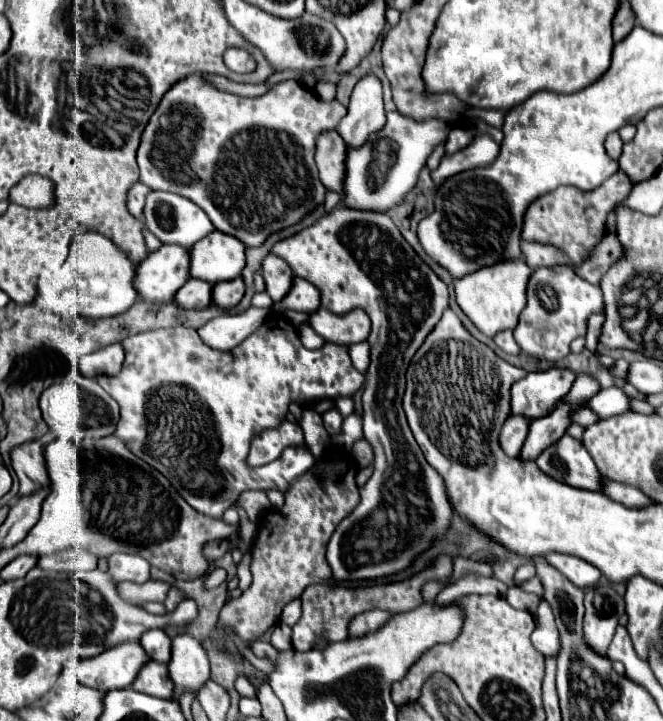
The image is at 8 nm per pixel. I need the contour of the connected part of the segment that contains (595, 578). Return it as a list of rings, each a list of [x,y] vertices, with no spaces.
[[[545,554],[543,556],[543,560],[549,564],[549,566],[553,566],[553,568],[557,568],[569,582],[573,582],[577,588],[591,588],[591,586],[595,586],[597,582],[599,582],[599,578],[601,578],[601,572],[593,566],[593,564],[589,564],[589,562],[585,562],[585,560],[581,560],[581,558],[575,558],[575,556],[567,556],[567,554]]]

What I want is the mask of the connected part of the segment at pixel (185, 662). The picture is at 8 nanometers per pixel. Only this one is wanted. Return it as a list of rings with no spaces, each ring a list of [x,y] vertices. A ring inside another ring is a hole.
[[[181,632],[173,638],[173,652],[169,660],[169,676],[175,684],[175,700],[185,690],[197,692],[211,676],[211,664],[207,652],[193,634]]]

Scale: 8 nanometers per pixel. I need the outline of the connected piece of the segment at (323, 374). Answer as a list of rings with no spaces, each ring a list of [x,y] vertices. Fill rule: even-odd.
[[[283,314],[269,316],[251,336],[227,352],[209,348],[203,344],[197,330],[185,326],[129,336],[123,340],[123,348],[125,362],[121,372],[115,376],[95,378],[99,386],[121,406],[121,420],[115,434],[127,444],[127,448],[131,448],[131,452],[135,452],[135,456],[163,472],[191,508],[211,518],[221,518],[245,490],[285,492],[297,476],[303,476],[314,465],[315,458],[305,446],[289,446],[277,460],[265,466],[251,468],[247,464],[251,438],[261,430],[279,426],[285,420],[289,402],[295,400],[293,394],[297,394],[297,404],[305,404],[305,400],[311,404],[315,400],[347,396],[347,392],[357,392],[363,386],[363,374],[353,368],[347,348],[327,342],[319,350],[307,350]],[[265,480],[271,480],[271,486],[267,486]]]

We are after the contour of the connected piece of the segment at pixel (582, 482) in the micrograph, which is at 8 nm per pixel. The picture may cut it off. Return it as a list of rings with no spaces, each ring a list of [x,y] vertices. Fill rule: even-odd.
[[[565,434],[561,440],[545,448],[535,460],[537,466],[559,482],[567,482],[575,488],[601,492],[603,476],[597,470],[591,454],[583,446],[583,442]]]

